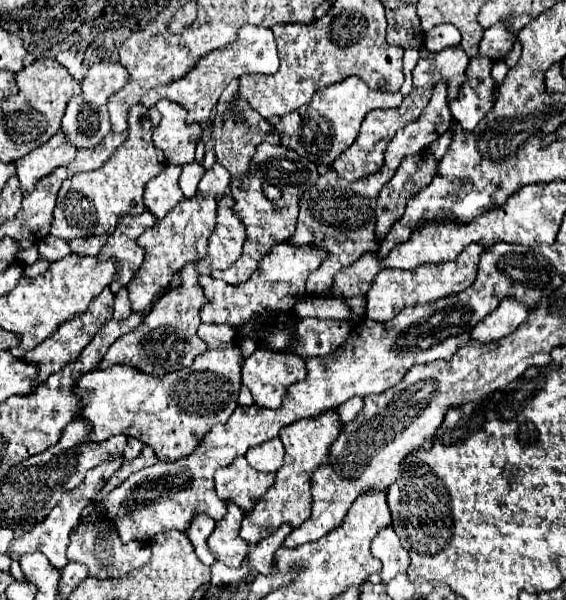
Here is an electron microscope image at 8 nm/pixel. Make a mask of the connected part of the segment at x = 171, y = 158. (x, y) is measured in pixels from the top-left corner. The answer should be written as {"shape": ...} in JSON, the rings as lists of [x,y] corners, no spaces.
{"shape":[[[161,100],[157,110],[161,112],[161,124],[153,132],[155,148],[163,150],[167,164],[185,166],[193,162],[195,146],[201,140],[201,126],[187,124],[187,110],[175,102]]]}

